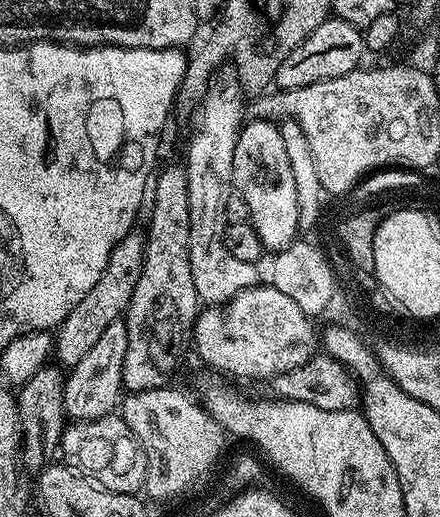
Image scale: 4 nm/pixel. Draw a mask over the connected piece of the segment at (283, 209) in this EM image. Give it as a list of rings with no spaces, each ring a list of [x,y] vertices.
[[[252,121],[242,126],[233,158],[233,185],[247,201],[249,222],[266,252],[287,249],[299,235],[299,201],[295,201],[295,180],[283,145],[280,126],[273,121]]]

